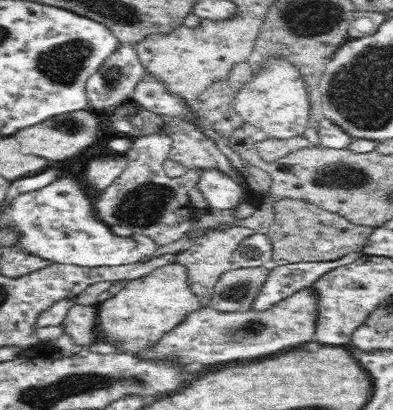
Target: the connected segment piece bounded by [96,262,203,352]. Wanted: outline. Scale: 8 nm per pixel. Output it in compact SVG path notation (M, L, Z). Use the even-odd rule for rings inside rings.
M178 262L157 268L146 276L131 280L108 300L96 306L98 322L105 328L106 336L118 339L121 352L141 351L154 344L167 330L181 323L190 312L203 308L200 297L188 282L188 267Z

